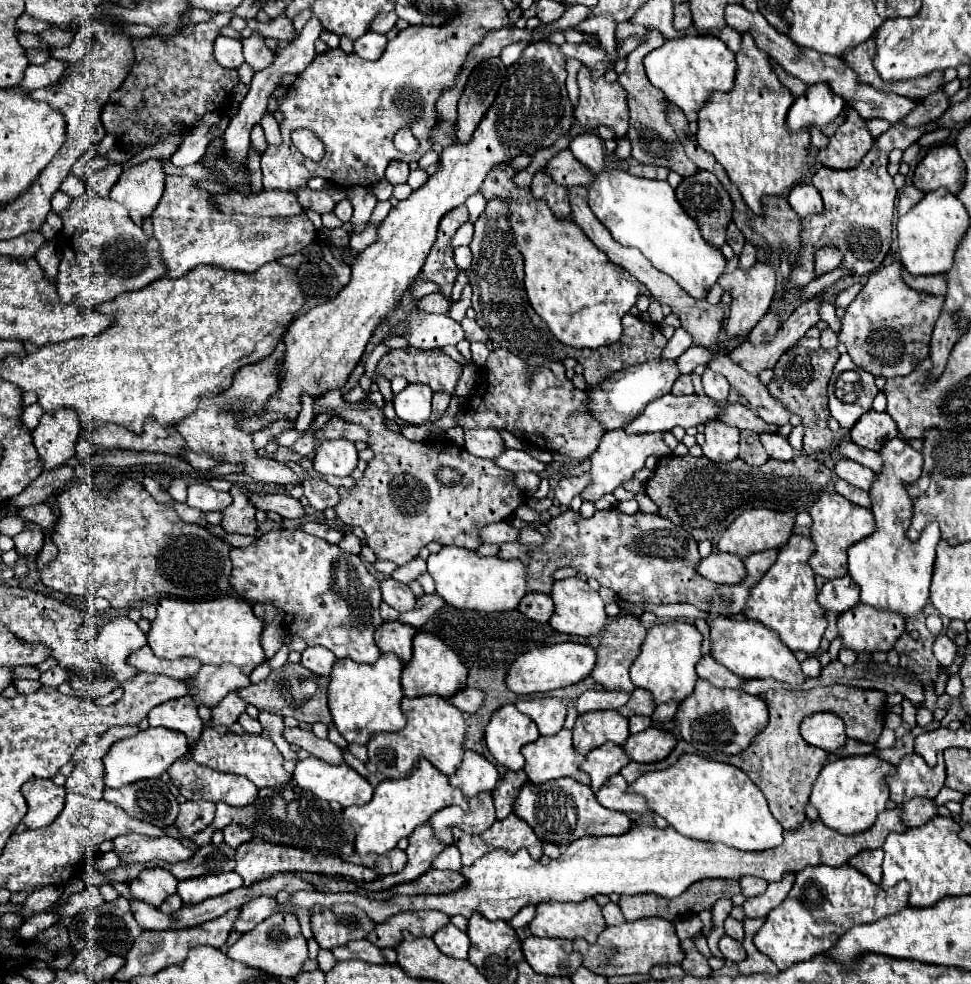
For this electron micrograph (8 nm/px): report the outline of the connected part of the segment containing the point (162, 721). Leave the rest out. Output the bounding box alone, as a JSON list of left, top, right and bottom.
[147,695,203,743]

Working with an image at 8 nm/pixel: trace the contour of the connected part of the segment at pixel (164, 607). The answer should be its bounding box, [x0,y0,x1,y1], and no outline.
[147,597,267,675]

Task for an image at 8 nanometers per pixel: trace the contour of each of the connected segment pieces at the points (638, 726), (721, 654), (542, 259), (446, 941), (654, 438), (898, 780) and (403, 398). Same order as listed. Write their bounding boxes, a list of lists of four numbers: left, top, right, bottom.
[[629,715,651,735],[653,605,805,689],[481,163,647,349],[433,923,469,959],[581,429,671,503],[887,753,943,805],[393,383,433,425]]

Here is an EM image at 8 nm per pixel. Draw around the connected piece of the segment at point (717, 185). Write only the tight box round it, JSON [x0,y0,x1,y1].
[675,171,733,249]

